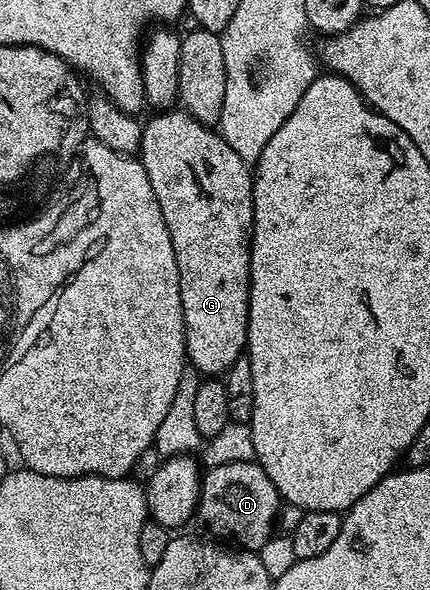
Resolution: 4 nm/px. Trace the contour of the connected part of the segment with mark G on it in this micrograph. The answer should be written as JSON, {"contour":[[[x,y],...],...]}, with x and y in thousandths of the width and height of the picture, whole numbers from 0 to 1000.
{"contour":[[[372,188],[353,197],[363,198],[333,207],[335,220],[321,269],[333,276],[340,297],[349,303],[349,317],[358,317],[358,337],[367,337],[367,351],[377,351],[377,371],[386,371],[386,392],[395,392],[395,412],[405,412],[405,439],[414,439],[433,605],[444,624],[467,636],[521,636],[547,610],[570,597],[577,581],[577,475],[586,469],[581,397],[586,393],[586,303],[591,293],[579,275],[553,269],[544,249],[535,249],[535,242],[526,242],[526,236],[514,232],[495,214],[472,212],[467,205],[426,188]]]}

